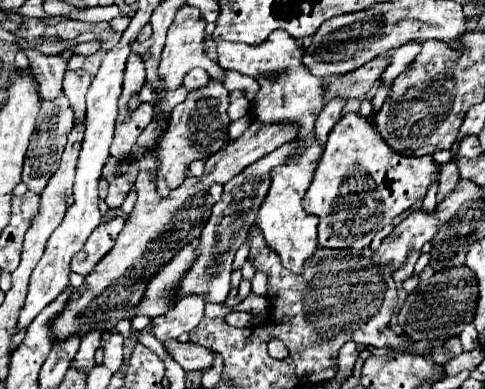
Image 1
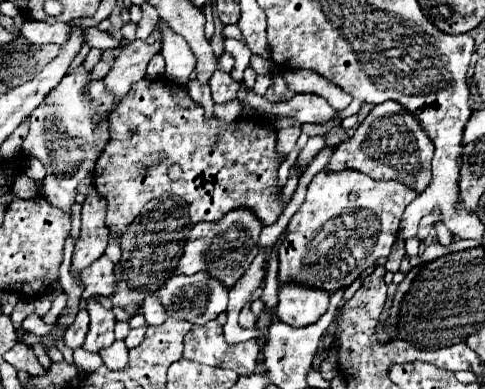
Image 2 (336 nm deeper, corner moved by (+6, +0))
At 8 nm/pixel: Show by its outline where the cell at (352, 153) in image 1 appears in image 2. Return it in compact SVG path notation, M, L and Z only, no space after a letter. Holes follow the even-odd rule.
M355 169L319 171L309 183L303 205L289 221L287 239L279 247L279 281L285 281L285 277L297 277L297 281L305 281L305 285L317 285L317 289L325 291L337 291L351 285L353 279L375 265L379 257L389 255L391 245L397 239L399 217L405 205L409 205L417 195L419 193L415 189L409 189L397 181L373 181L369 175Z

